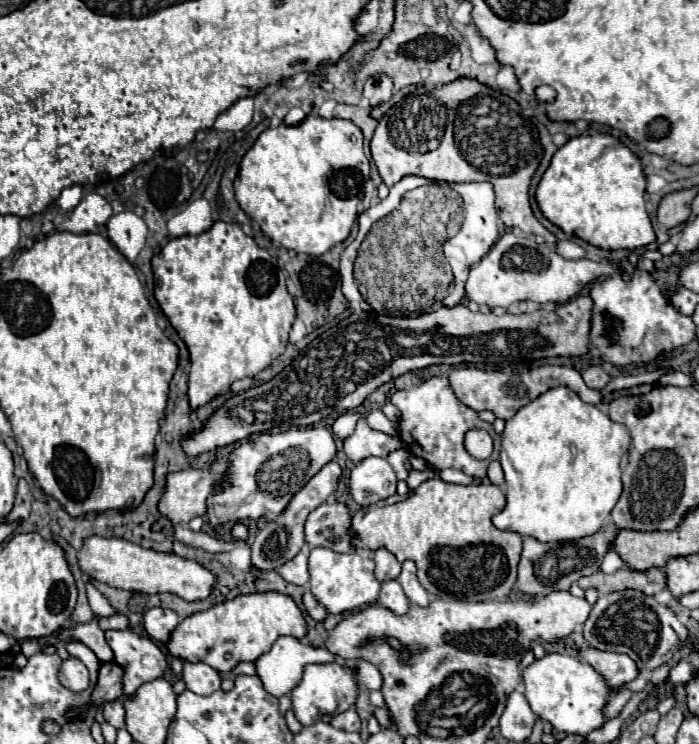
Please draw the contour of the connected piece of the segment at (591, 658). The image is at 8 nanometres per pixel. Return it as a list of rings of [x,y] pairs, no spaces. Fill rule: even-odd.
[[[585,646],[581,656],[593,668],[597,668],[597,672],[601,672],[605,676],[605,680],[609,682],[609,686],[613,686],[613,688],[625,686],[627,682],[631,682],[639,676],[637,664],[627,654],[601,652],[601,650],[593,650],[593,648]]]

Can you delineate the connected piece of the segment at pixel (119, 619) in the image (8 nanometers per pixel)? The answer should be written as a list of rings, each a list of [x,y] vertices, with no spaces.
[[[113,614],[109,618],[101,618],[99,620],[99,628],[101,630],[125,630],[127,628],[127,618],[123,614]]]

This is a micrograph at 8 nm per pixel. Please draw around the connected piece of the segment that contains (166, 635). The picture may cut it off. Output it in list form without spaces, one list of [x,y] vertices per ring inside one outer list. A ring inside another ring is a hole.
[[[153,608],[143,618],[143,626],[145,626],[147,634],[159,644],[169,642],[171,634],[175,632],[179,622],[181,622],[181,618],[173,610],[167,610],[167,608]]]

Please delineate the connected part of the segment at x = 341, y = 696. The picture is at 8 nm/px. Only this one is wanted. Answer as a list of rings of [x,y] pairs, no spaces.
[[[337,662],[305,666],[303,680],[291,692],[293,710],[295,710],[297,720],[301,724],[313,724],[317,720],[331,722],[331,718],[349,710],[355,704],[355,698],[357,698],[357,682],[355,682],[355,676],[353,676],[353,668],[345,670]]]

